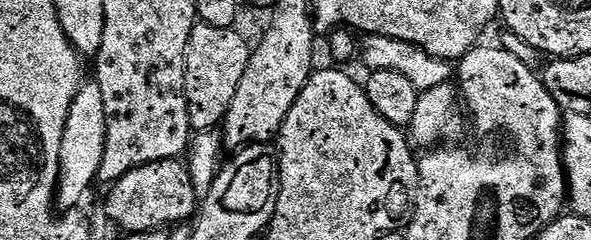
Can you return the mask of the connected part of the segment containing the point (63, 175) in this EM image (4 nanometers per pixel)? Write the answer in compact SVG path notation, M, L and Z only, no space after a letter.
M90 80L74 97L70 115L64 128L58 161L58 188L56 202L59 207L74 210L86 198L86 193L98 182L100 164L106 147L106 113L104 100L97 81Z

